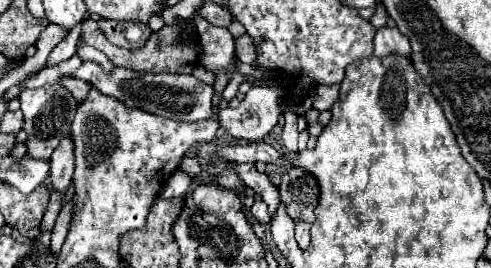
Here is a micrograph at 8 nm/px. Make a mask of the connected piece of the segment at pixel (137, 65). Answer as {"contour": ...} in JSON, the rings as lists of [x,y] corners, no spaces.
{"contour":[[[85,19],[83,21],[83,27],[81,27],[81,39],[97,49],[101,49],[115,67],[125,67],[125,69],[133,69],[137,73],[191,73],[193,71],[193,63],[199,65],[199,53],[193,55],[193,47],[191,45],[177,45],[177,33],[179,29],[173,27],[173,25],[165,25],[161,27],[159,31],[151,33],[151,37],[147,39],[147,43],[139,49],[123,49],[123,47],[117,47],[113,43],[107,41],[105,33],[99,29],[97,21],[93,19]]]}

